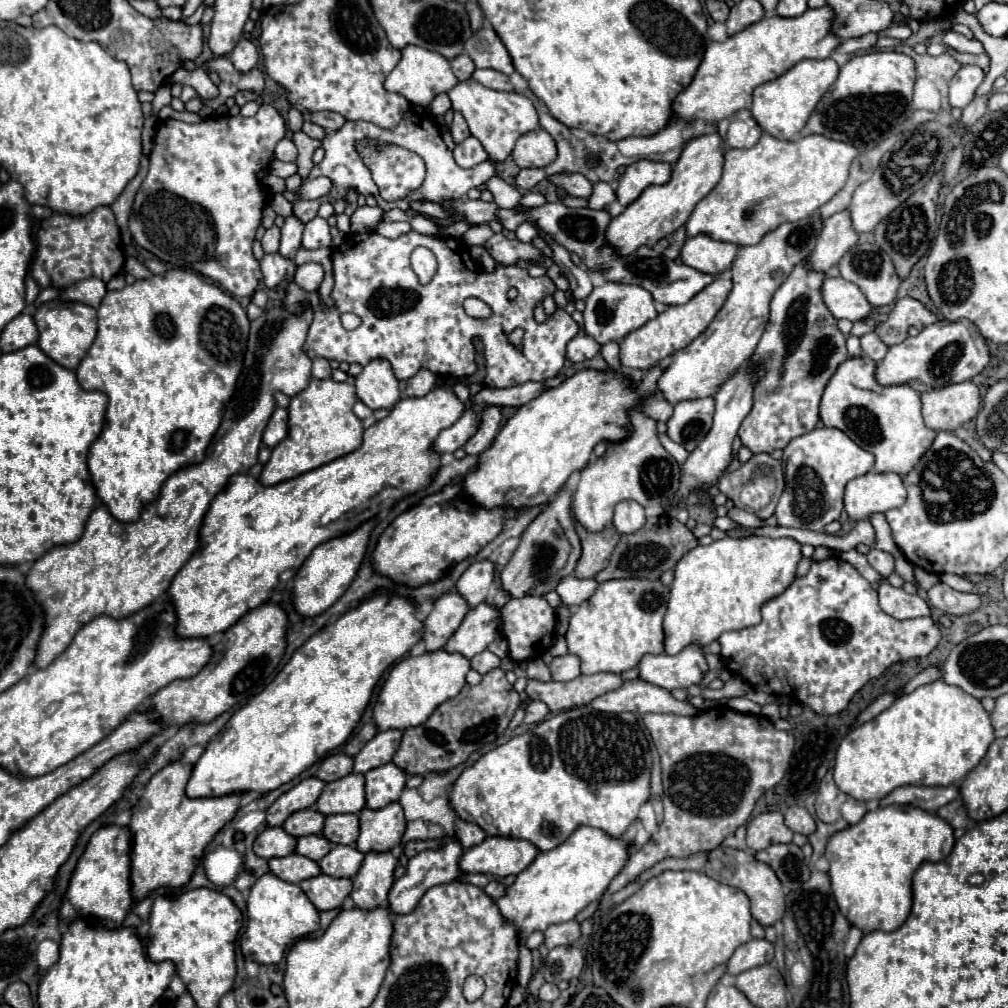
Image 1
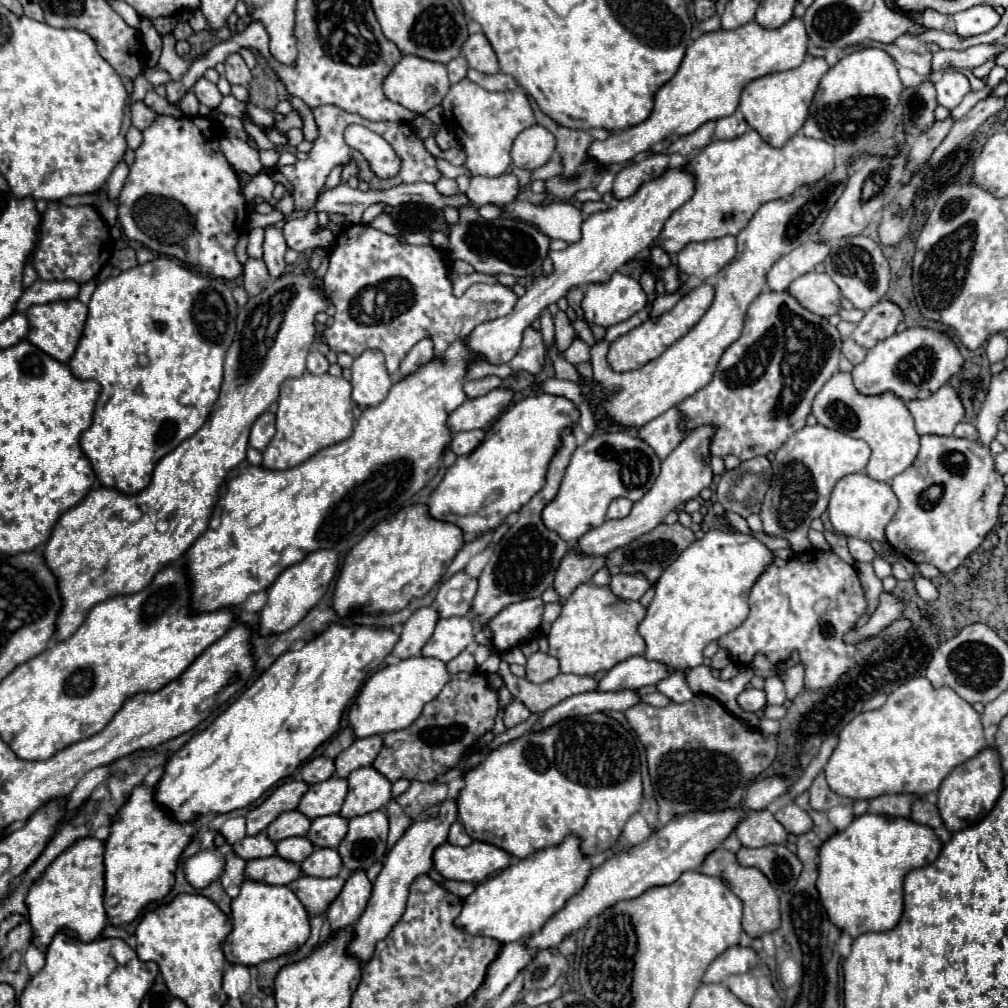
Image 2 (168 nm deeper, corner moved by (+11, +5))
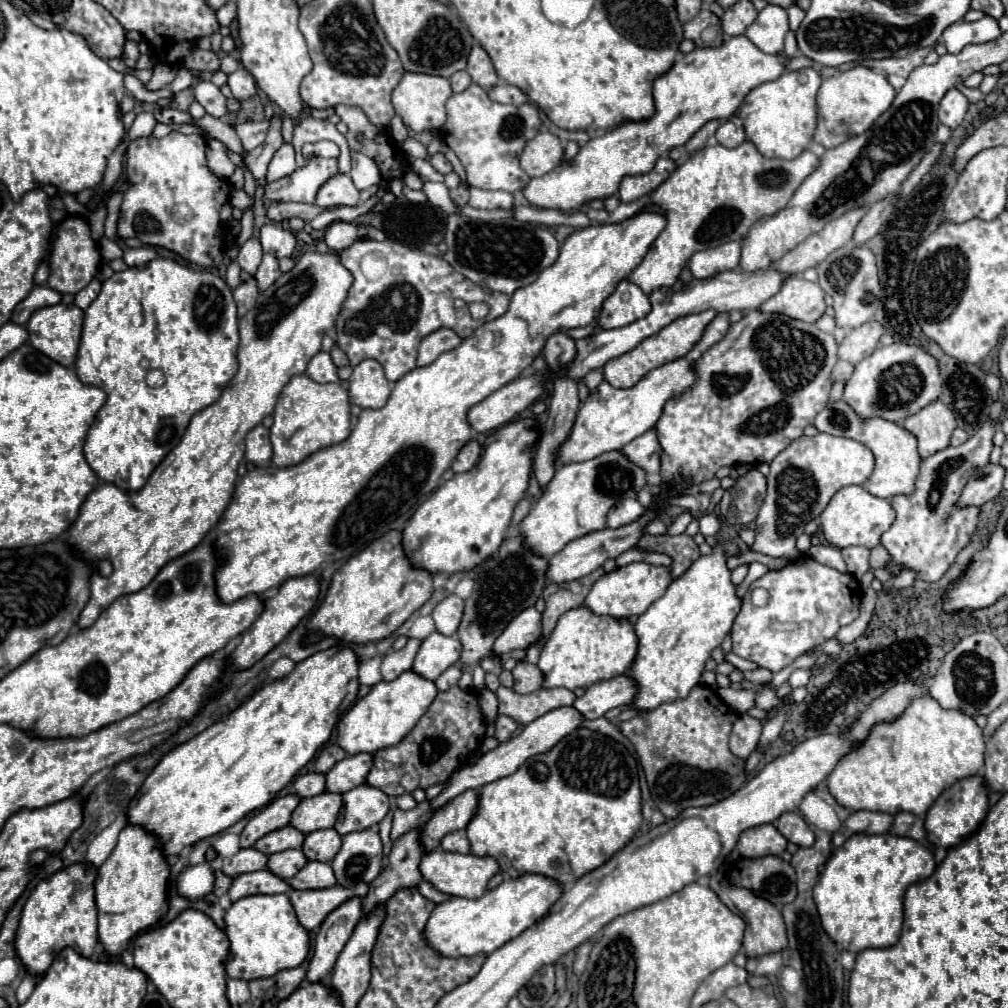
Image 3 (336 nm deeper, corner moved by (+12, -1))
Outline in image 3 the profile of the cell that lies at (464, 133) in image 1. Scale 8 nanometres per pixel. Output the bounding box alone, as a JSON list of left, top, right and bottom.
[430,153,452,173]

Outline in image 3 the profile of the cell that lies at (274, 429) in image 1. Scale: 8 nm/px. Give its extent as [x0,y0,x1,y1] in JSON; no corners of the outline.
[246,425,272,467]

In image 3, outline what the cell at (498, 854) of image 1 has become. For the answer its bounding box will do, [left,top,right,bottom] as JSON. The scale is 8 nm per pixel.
[420,849,500,899]

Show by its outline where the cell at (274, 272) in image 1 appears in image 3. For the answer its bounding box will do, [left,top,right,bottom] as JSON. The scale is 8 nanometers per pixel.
[234,277,258,317]

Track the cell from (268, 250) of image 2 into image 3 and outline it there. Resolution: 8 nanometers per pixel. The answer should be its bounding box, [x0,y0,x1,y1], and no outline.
[254,253,282,291]

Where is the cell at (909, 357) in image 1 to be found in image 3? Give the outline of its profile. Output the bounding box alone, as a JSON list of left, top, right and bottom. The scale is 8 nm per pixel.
[844,343,942,423]

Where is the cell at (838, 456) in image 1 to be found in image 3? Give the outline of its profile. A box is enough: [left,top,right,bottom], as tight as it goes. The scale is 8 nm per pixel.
[754,433,874,561]

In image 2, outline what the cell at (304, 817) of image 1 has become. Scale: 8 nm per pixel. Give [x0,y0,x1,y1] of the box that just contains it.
[265,811,311,843]

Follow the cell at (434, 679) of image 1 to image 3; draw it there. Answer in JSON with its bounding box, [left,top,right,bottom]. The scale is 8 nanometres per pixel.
[338,671,438,753]

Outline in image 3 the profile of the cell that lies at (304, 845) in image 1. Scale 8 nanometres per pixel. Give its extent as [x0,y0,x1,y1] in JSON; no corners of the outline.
[268,849,308,879]

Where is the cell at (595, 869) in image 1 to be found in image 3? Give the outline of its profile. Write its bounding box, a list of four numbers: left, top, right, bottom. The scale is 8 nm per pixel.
[426,873,562,957]

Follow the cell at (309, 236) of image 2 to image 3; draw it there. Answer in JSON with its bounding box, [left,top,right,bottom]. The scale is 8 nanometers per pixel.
[260,225,296,259]

